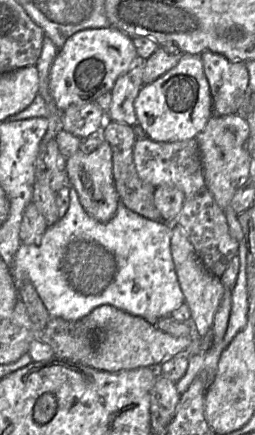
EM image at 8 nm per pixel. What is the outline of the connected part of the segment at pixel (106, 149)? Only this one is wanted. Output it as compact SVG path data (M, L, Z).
M104 140L89 154L76 151L66 160L66 172L69 184L76 189L84 210L99 222L110 221L117 211L120 199L114 184L112 150L109 143Z

